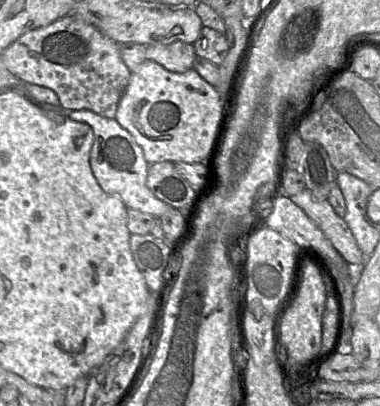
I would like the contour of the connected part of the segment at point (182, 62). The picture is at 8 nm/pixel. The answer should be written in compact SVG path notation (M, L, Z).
M181 41L167 45L145 46L147 60L155 61L175 73L184 73L192 69L197 56L192 44Z

